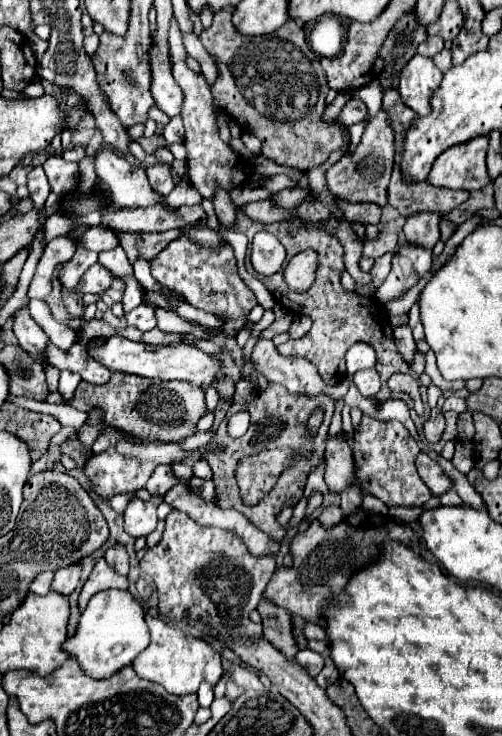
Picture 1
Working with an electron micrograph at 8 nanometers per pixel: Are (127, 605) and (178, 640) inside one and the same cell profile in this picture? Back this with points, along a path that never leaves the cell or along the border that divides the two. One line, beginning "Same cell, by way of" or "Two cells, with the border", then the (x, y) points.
Two cells, with the border (132, 665), (133, 660), (150, 644), (149, 629), (145, 622), (147, 613)

